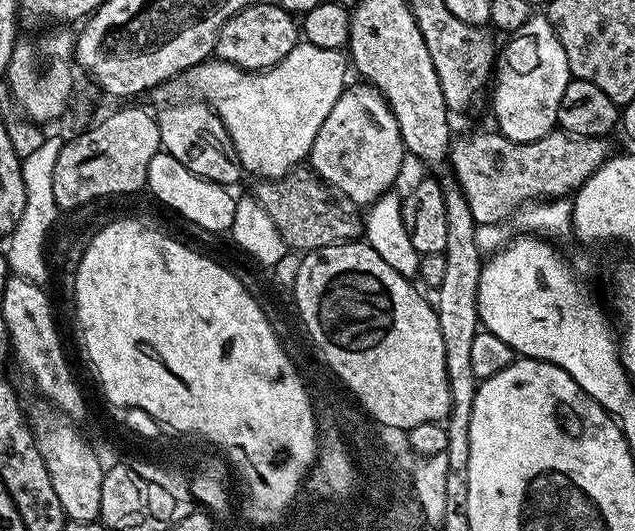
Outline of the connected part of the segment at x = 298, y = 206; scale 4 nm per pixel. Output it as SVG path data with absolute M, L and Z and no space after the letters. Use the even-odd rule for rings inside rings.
M298 167L276 179L261 179L251 189L252 196L271 215L271 223L279 227L279 235L290 250L312 251L328 245L340 245L358 236L359 221L348 217L333 201L325 201L327 186L312 168Z

